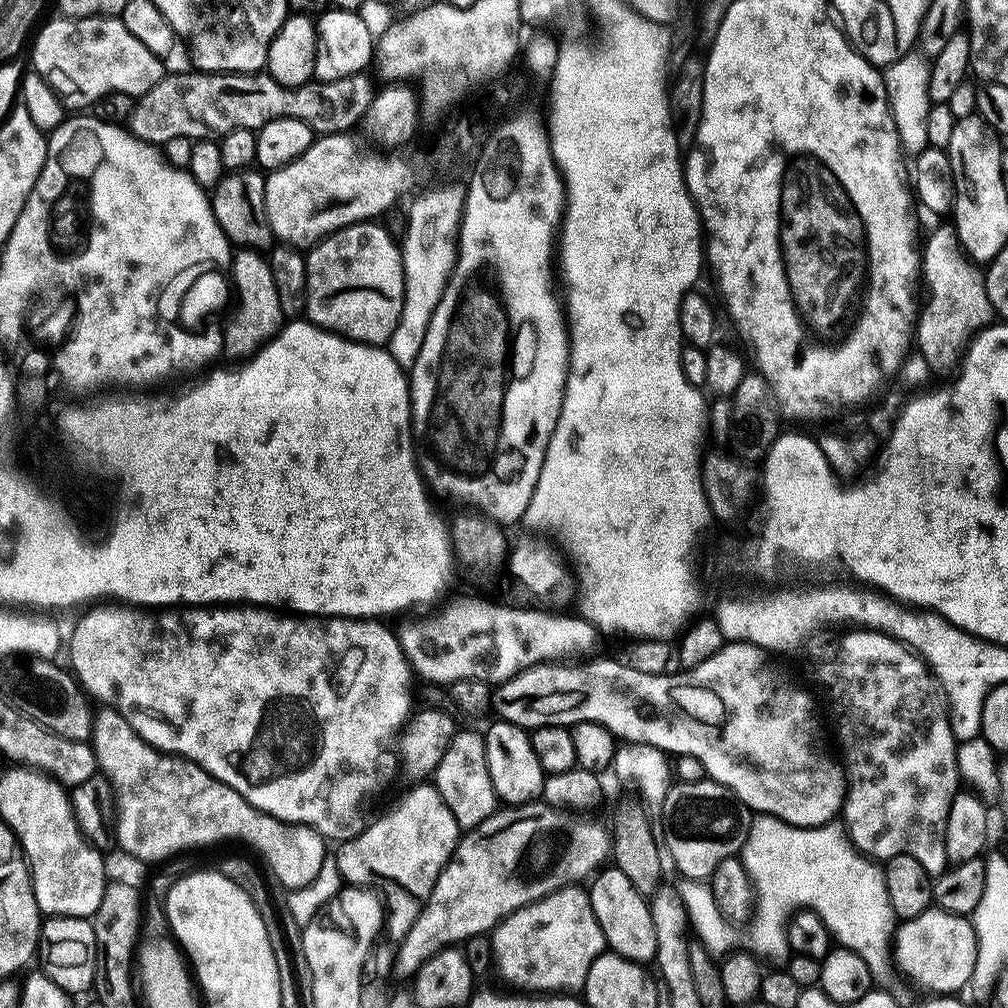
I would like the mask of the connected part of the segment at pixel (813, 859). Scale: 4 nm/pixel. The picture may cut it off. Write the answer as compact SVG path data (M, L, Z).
M757 815L752 821L748 837L742 849L744 868L754 893L754 916L756 912L756 949L755 955L760 958L769 956L776 960L787 957L788 922L801 910L818 914L826 922L832 939L841 948L848 948L870 970L873 981L884 986L894 972L894 937L898 921L890 906L890 894L886 894L884 869L877 861L857 850L848 837L847 831L840 822L829 822L818 828L799 828L787 824L777 816Z

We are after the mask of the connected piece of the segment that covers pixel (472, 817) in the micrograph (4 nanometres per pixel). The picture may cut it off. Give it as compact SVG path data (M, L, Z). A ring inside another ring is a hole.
M460 732L452 737L446 754L438 762L434 773L434 783L438 794L442 794L442 802L450 806L450 814L458 822L461 830L477 828L486 818L490 818L498 810L498 801L494 782L490 782L490 766L486 762L486 742L484 732Z

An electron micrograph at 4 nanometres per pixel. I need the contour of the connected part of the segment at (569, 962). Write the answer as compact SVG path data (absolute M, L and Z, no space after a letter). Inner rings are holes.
M569 886L567 888L559 888L556 892L551 892L548 896L543 896L541 900L534 901L533 904L527 904L512 912L509 916L505 916L499 924L496 925L490 936L490 956L496 960L496 968L500 971L500 976L508 984L513 984L513 989L519 990L524 994L576 994L581 991L586 982L586 974L590 974L590 966L594 966L594 962L598 957L606 951L604 935L602 934L602 926L598 926L598 918L594 918L594 910L590 906L590 898L587 891L580 886Z

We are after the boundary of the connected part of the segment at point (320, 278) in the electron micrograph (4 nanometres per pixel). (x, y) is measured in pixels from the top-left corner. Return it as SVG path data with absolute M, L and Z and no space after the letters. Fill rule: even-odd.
M380 222L340 228L307 249L306 316L325 332L373 346L387 345L404 305L404 253Z

